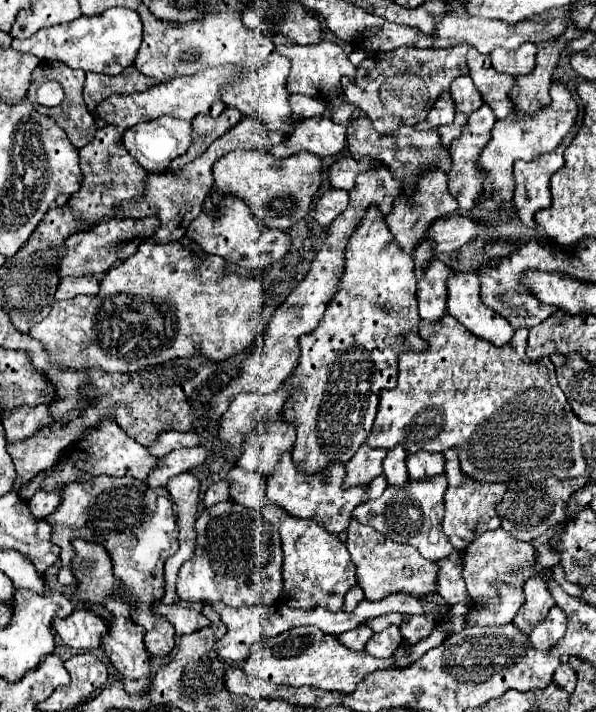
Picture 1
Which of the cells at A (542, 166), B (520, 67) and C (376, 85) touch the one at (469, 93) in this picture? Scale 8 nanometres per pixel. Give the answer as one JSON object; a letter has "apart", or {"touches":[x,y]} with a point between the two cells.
{"A":"apart","B":"apart","C":{"touches":[454,79]}}

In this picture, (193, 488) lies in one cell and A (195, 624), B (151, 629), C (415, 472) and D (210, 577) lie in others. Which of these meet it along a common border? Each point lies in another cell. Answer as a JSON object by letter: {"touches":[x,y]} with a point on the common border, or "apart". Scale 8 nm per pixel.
{"A":{"touches":[168,603]},"B":{"touches":[164,579]},"C":"apart","D":{"touches":[188,559]}}

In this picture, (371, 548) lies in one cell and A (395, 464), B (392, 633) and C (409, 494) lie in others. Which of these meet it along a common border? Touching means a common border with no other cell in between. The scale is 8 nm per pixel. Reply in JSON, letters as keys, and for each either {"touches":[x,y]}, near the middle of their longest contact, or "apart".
{"A":"apart","B":"apart","C":{"touches":[394,539]}}

